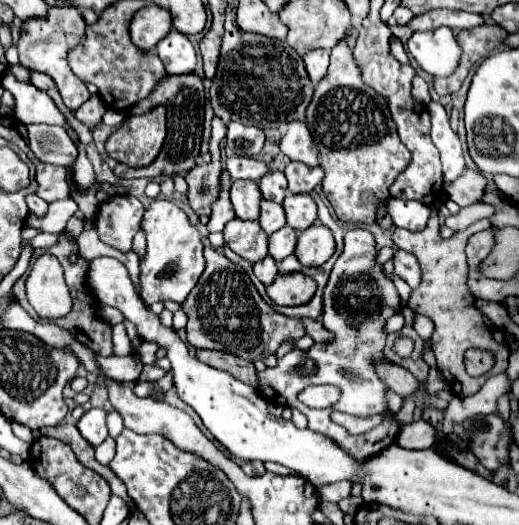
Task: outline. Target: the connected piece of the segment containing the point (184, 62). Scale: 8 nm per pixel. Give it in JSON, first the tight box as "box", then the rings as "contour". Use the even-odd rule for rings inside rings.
{"box":[157,30,197,74],"contour":[[[171,30],[167,38],[157,44],[157,54],[167,70],[167,74],[189,74],[197,64],[195,48],[187,36]]]}

